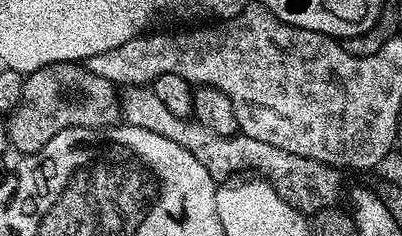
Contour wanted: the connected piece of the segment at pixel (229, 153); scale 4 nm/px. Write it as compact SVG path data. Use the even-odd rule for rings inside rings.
M127 85L121 90L120 117L127 125L144 127L144 131L164 135L164 139L172 139L172 143L184 147L184 151L192 154L208 170L208 175L212 175L216 183L257 175L269 181L270 186L293 209L299 209L307 215L339 204L338 196L342 193L343 174L335 166L292 155L292 151L280 151L280 147L272 147L272 143L260 143L260 139L252 139L245 135L216 135L216 131L208 131L208 127L204 127L193 117L172 115L172 111L164 107L164 102L157 97L156 91L150 85Z

